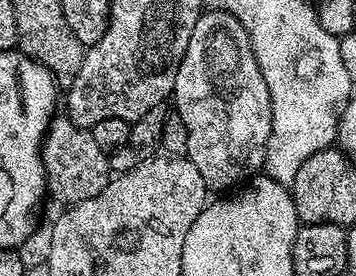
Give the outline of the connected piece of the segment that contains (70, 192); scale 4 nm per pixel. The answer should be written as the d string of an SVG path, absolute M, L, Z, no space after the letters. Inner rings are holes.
M68 116L54 117L41 143L41 163L45 169L45 188L48 197L62 202L62 207L79 205L91 196L99 196L107 188L111 177L109 154L95 144L92 133L86 127L77 126Z

